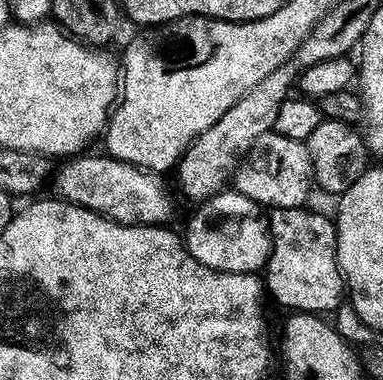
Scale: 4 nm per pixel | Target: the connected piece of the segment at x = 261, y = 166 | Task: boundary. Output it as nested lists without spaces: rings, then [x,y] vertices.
[[[279,130],[262,134],[255,147],[241,157],[228,174],[226,188],[229,192],[258,198],[274,209],[305,203],[310,196],[310,177],[309,164],[304,160],[301,145],[286,138]]]

